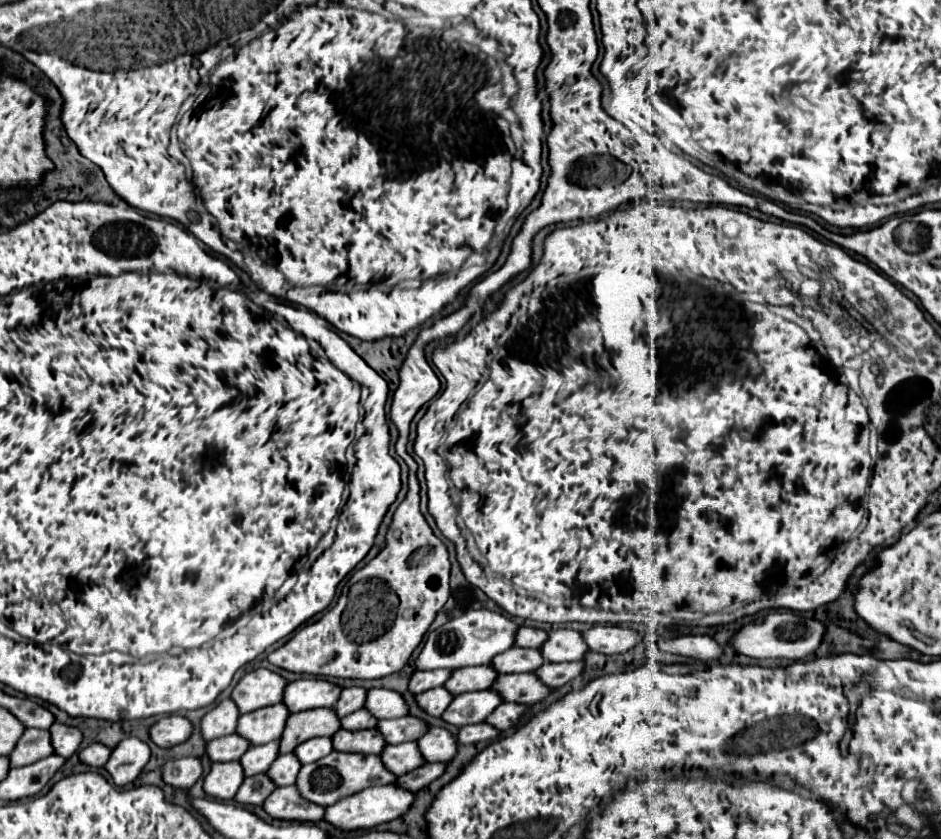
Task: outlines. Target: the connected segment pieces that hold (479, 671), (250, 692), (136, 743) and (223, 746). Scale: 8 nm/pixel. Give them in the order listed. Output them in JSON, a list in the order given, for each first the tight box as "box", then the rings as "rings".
[{"box":[444,665,498,695],"rings":[[[486,665],[486,667],[464,667],[464,669],[454,669],[450,673],[450,681],[444,683],[444,687],[452,695],[468,693],[468,691],[484,691],[490,689],[498,673]]]},{"box":[230,669,286,715],"rings":[[[256,669],[246,673],[234,687],[230,699],[236,703],[240,715],[256,711],[260,707],[276,705],[282,701],[286,679],[268,669]]]},{"box":[104,737,150,785],"rings":[[[128,737],[112,749],[104,769],[112,775],[114,785],[126,785],[140,775],[148,759],[150,759],[148,745],[138,737]]]},{"box":[206,735,250,763],"rings":[[[226,735],[222,739],[214,739],[206,743],[206,755],[212,763],[226,763],[226,761],[238,761],[244,751],[250,747],[246,739],[240,735]]]}]

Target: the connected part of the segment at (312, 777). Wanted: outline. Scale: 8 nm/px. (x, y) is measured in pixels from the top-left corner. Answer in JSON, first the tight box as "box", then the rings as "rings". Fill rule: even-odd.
{"box":[294,751,396,807],"rings":[[[332,751],[330,755],[322,757],[316,763],[302,765],[302,771],[298,773],[298,779],[294,785],[298,787],[298,793],[306,801],[328,807],[328,805],[332,805],[344,797],[350,797],[366,787],[386,785],[386,783],[392,783],[394,779],[396,779],[396,775],[392,775],[386,767],[382,767],[378,755],[356,755],[356,753]]]}

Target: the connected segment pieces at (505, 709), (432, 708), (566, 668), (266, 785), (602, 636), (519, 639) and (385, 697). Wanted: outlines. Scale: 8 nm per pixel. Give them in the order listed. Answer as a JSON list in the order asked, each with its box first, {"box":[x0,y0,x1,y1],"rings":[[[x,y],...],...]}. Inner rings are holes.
[{"box":[486,703,526,731],"rings":[[[502,703],[498,705],[488,717],[486,717],[486,723],[494,725],[494,729],[498,731],[506,731],[510,727],[514,727],[518,723],[518,719],[524,715],[526,707],[524,705],[514,705],[514,703]]]},{"box":[414,687,452,717],"rings":[[[434,687],[430,691],[424,691],[424,693],[416,695],[414,699],[416,699],[418,707],[424,709],[428,715],[440,717],[444,713],[444,709],[450,705],[452,695],[444,687]]]},{"box":[534,661,584,689],"rings":[[[576,661],[576,663],[544,663],[542,667],[538,667],[538,671],[534,671],[534,675],[538,675],[538,679],[544,685],[554,689],[554,687],[568,683],[576,675],[580,675],[582,667],[584,667],[582,661]]]},{"box":[234,775,274,805],"rings":[[[254,775],[248,777],[238,793],[234,795],[234,801],[240,805],[262,805],[264,799],[274,791],[274,783],[268,779],[268,775]]]},{"box":[582,625,638,655],"rings":[[[596,625],[582,633],[584,643],[588,643],[588,649],[594,653],[614,655],[624,653],[632,649],[638,643],[638,633],[632,629],[624,629],[618,625]]]},{"box":[514,627,548,649],"rings":[[[520,627],[518,635],[514,637],[516,647],[530,647],[530,649],[538,649],[544,641],[546,641],[548,633],[540,631],[540,629],[530,629],[530,627]]]},{"box":[366,689,408,719],"rings":[[[370,689],[366,693],[366,707],[376,719],[394,719],[408,713],[404,697],[388,689]]]}]

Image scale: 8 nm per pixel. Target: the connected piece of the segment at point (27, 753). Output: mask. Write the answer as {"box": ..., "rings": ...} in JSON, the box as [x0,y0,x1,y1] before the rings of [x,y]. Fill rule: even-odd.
{"box":[8,729,54,767],"rings":[[[26,729],[22,739],[18,739],[18,747],[8,755],[10,767],[24,767],[32,765],[38,759],[52,755],[54,749],[50,745],[50,733],[42,729]]]}

